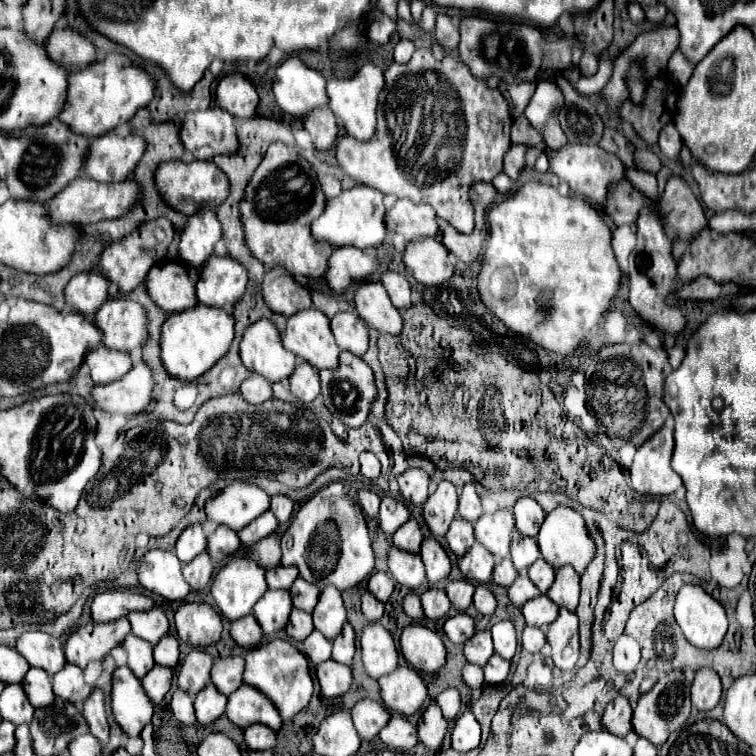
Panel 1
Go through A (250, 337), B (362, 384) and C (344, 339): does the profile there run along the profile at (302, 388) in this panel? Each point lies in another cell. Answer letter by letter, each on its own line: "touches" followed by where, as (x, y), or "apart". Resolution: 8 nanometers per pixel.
A: touches (294, 368)
B: touches (319, 384)
C: apart

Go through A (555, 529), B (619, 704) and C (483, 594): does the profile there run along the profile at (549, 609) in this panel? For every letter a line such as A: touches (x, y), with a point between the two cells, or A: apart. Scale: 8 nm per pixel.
A: apart
B: apart
C: apart

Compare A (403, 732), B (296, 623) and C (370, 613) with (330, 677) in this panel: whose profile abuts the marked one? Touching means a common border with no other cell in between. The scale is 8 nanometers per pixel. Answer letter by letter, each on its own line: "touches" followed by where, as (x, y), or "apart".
A: apart
B: apart
C: apart

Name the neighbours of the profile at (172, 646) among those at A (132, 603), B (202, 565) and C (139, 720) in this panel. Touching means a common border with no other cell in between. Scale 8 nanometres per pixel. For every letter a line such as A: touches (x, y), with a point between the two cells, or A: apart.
A: apart
B: apart
C: apart

